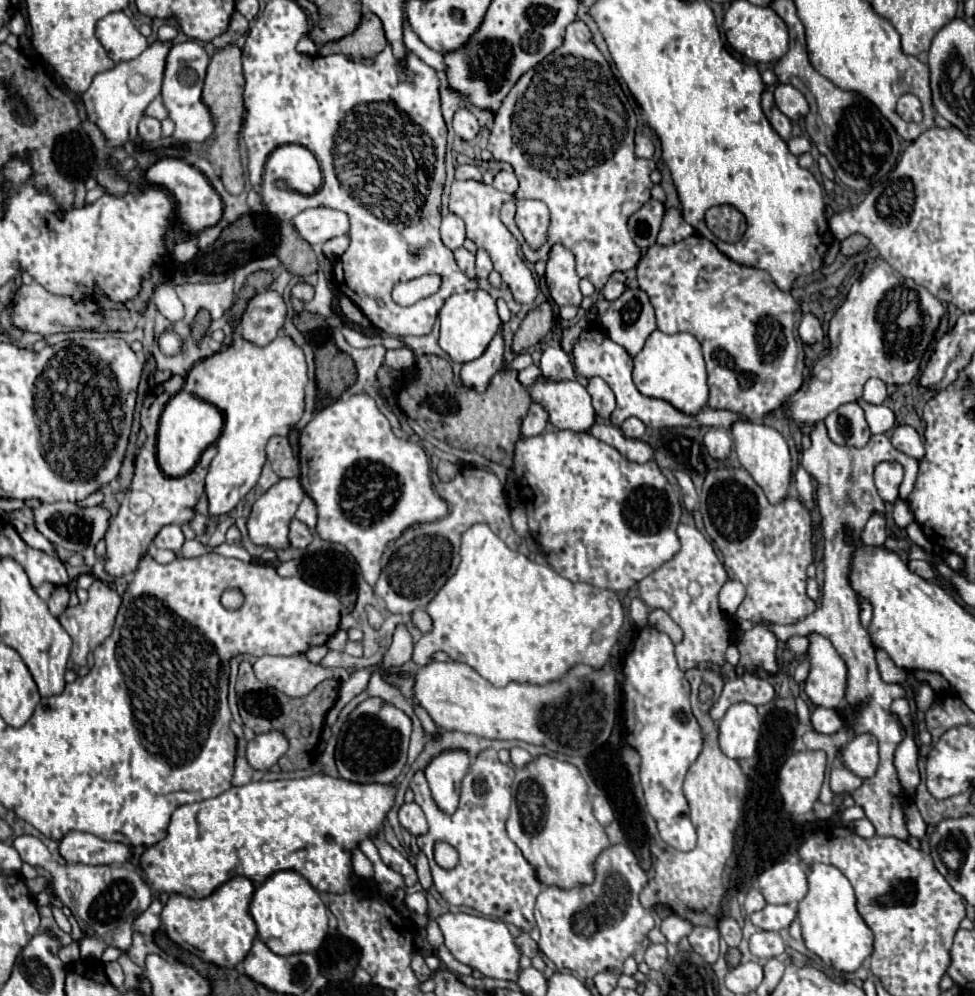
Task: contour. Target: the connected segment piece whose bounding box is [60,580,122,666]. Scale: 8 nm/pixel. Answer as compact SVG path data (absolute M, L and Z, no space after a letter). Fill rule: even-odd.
M94 580L94 584L88 588L88 594L90 594L90 598L86 604L78 604L76 608L66 608L60 616L60 624L64 626L64 630L70 634L72 642L74 642L70 658L76 666L84 666L88 652L94 650L96 646L100 646L112 634L114 618L116 618L120 604L122 604L122 598L118 596L118 592L100 580Z

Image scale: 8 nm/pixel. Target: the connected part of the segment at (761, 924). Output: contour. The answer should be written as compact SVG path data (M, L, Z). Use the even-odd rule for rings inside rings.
M768 904L766 908L762 908L760 912L754 912L750 916L750 920L756 928L774 930L774 932L788 928L794 918L796 918L796 908L792 904L782 904L782 906Z

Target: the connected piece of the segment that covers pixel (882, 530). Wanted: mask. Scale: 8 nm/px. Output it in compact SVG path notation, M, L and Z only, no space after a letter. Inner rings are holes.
M872 514L870 520L864 526L862 532L862 544L864 546L872 546L872 548L882 548L886 542L886 518Z

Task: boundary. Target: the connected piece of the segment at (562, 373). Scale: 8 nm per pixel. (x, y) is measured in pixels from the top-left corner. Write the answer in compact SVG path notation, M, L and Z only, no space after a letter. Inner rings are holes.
M546 348L542 354L542 374L546 380L562 382L562 380L576 380L576 370L572 358L562 348Z

